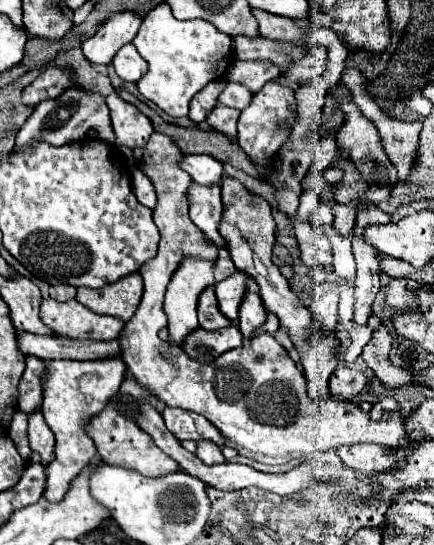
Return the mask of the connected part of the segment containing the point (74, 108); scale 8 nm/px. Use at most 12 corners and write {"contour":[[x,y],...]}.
{"contour":[[70,88],[40,102],[16,146],[78,142],[114,144],[106,98]]}

